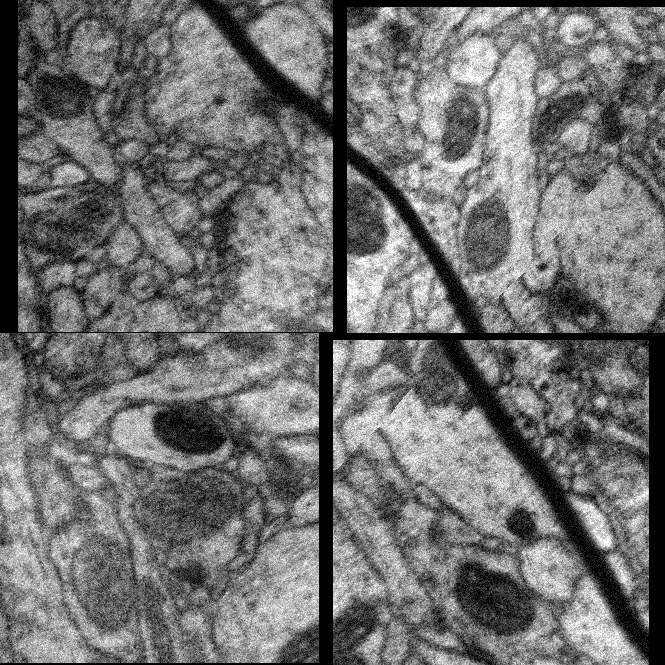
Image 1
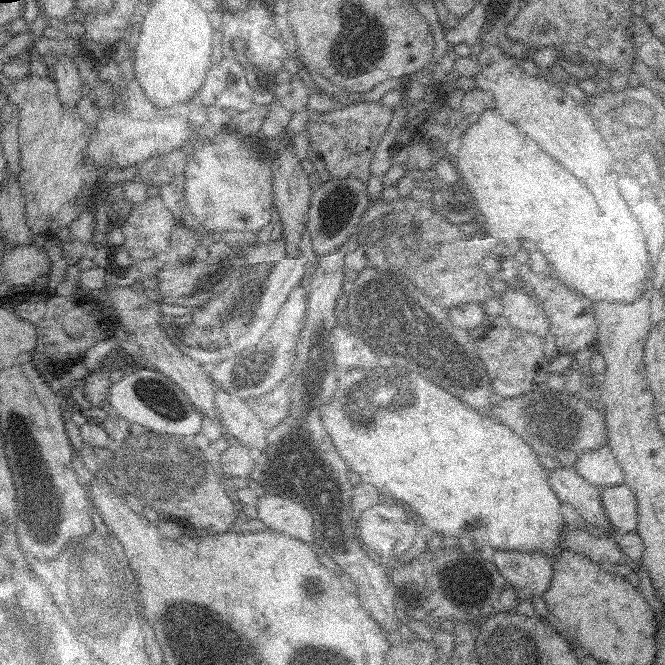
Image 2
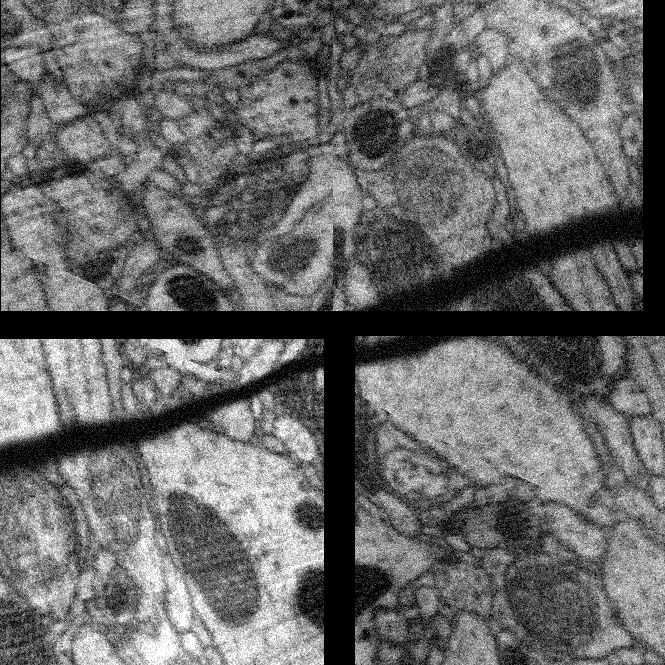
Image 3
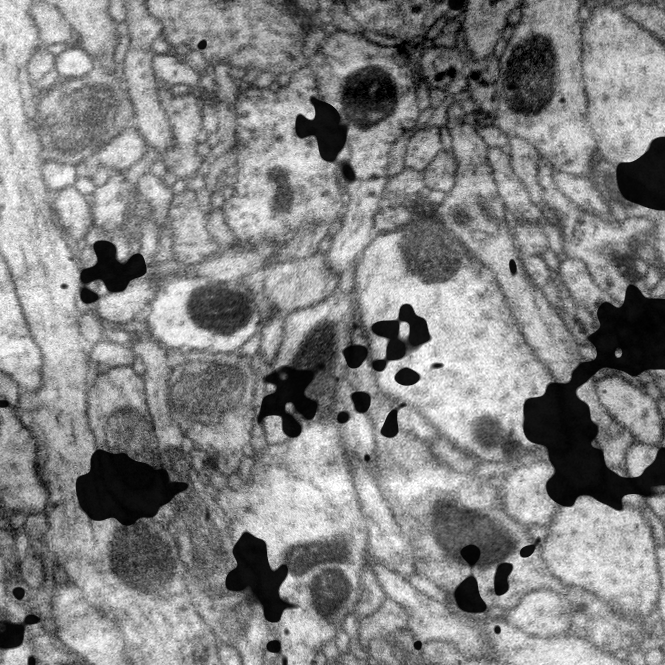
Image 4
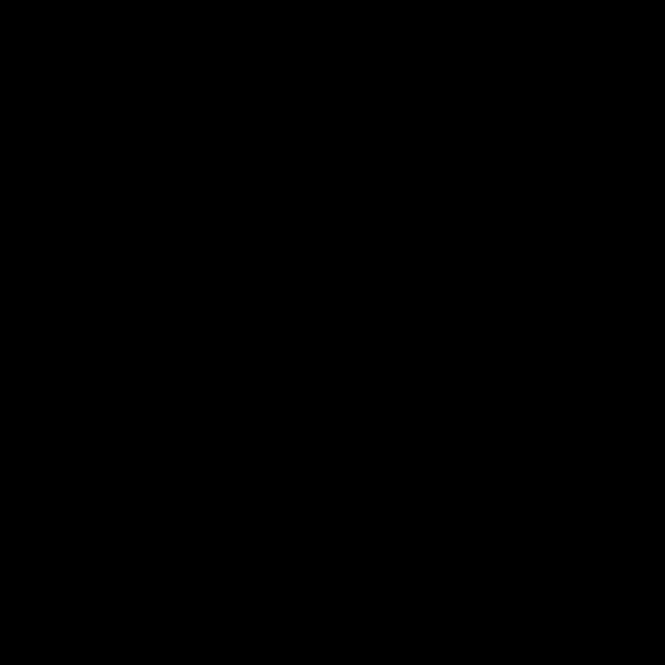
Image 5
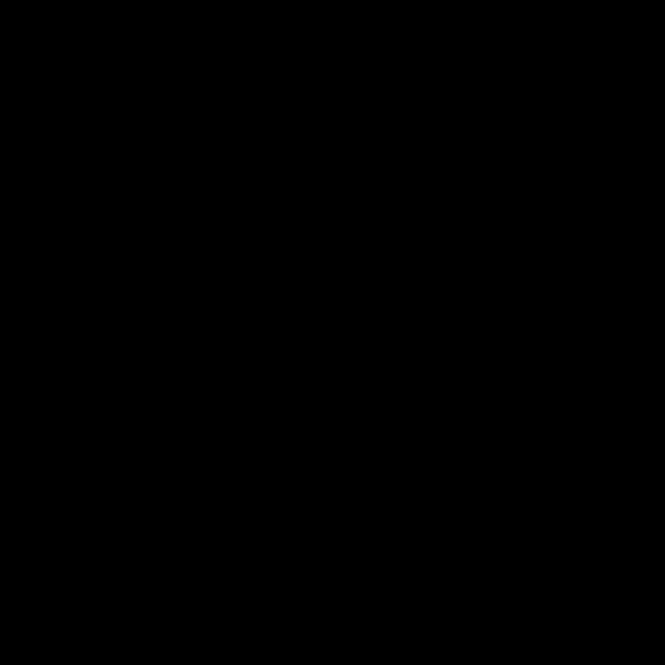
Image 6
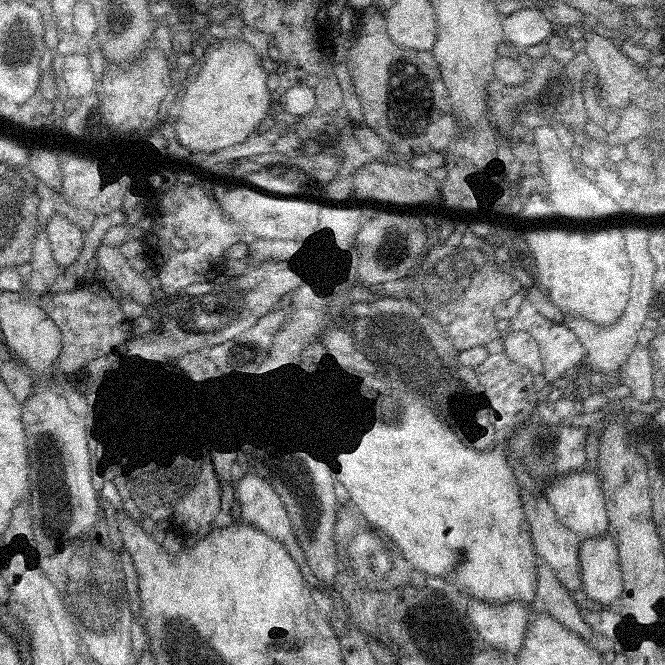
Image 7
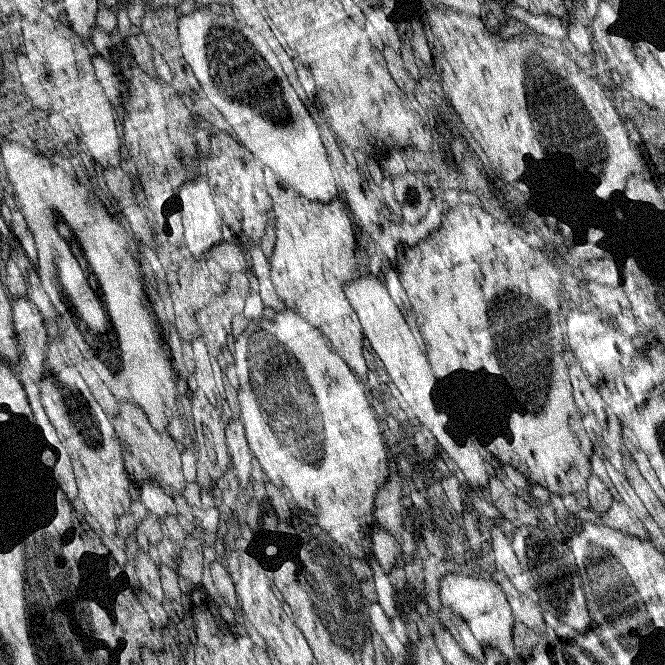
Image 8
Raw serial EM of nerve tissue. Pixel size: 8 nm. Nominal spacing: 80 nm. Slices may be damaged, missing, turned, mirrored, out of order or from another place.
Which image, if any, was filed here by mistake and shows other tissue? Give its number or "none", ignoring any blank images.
8

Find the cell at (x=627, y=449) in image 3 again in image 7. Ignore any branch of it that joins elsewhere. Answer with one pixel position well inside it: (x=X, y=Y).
(x=563, y=552)

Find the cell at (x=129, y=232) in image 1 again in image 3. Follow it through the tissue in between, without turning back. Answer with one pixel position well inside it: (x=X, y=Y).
(x=85, y=141)

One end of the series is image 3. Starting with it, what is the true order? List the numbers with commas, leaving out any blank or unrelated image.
3, 2, 7, 1, 4

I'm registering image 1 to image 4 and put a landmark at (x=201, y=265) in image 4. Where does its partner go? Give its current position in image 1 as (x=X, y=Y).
(x=151, y=381)

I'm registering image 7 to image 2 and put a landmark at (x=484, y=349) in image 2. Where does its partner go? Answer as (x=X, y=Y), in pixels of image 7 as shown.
(x=482, y=382)

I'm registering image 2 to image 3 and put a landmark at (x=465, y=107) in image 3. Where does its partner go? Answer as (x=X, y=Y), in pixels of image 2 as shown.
(x=436, y=166)

